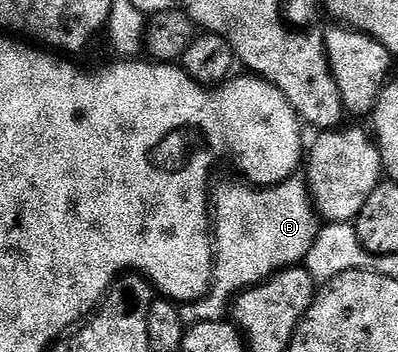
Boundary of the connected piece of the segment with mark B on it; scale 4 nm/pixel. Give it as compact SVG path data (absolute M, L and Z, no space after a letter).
M291 179L283 185L271 185L263 189L241 184L222 185L219 189L217 186L216 217L222 222L219 225L217 222L212 229L216 238L212 278L216 291L207 293L200 301L181 306L182 317L187 323L219 320L225 314L222 313L225 309L227 312L228 299L235 296L239 287L257 285L278 270L305 258L314 236L318 234L320 221L312 208L305 180Z

